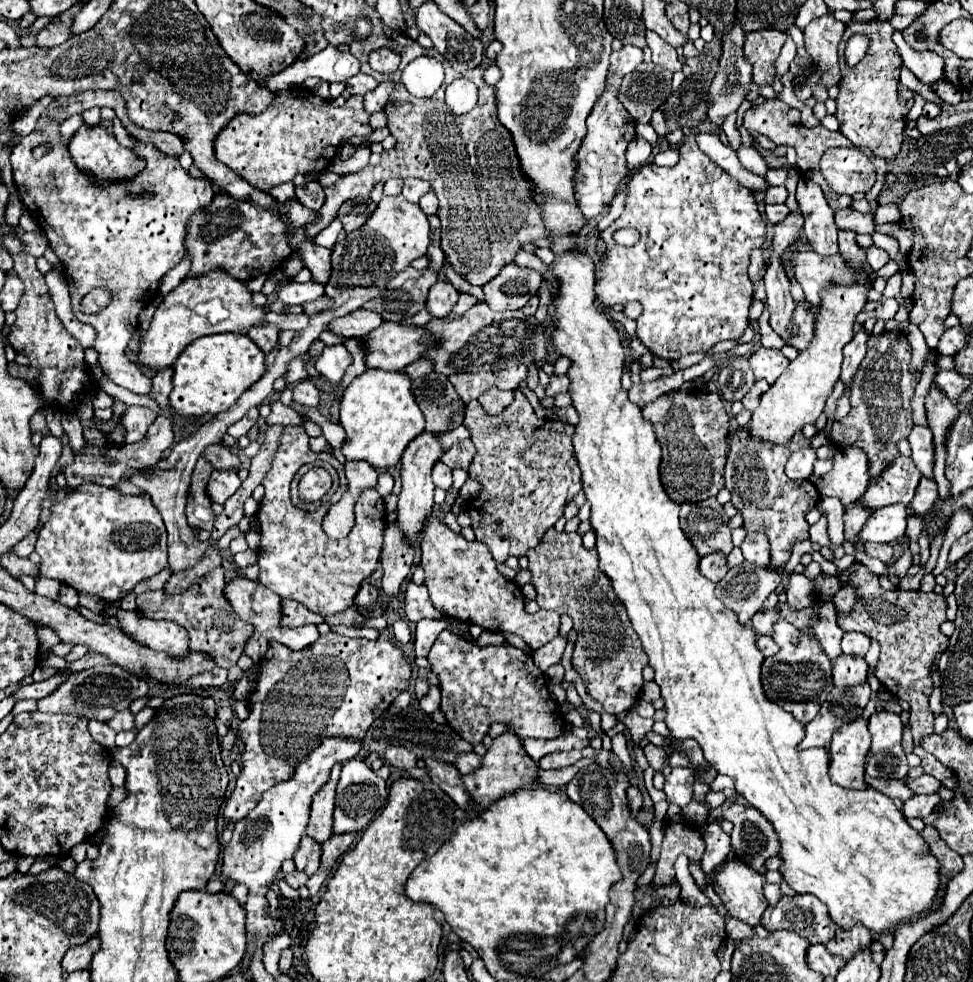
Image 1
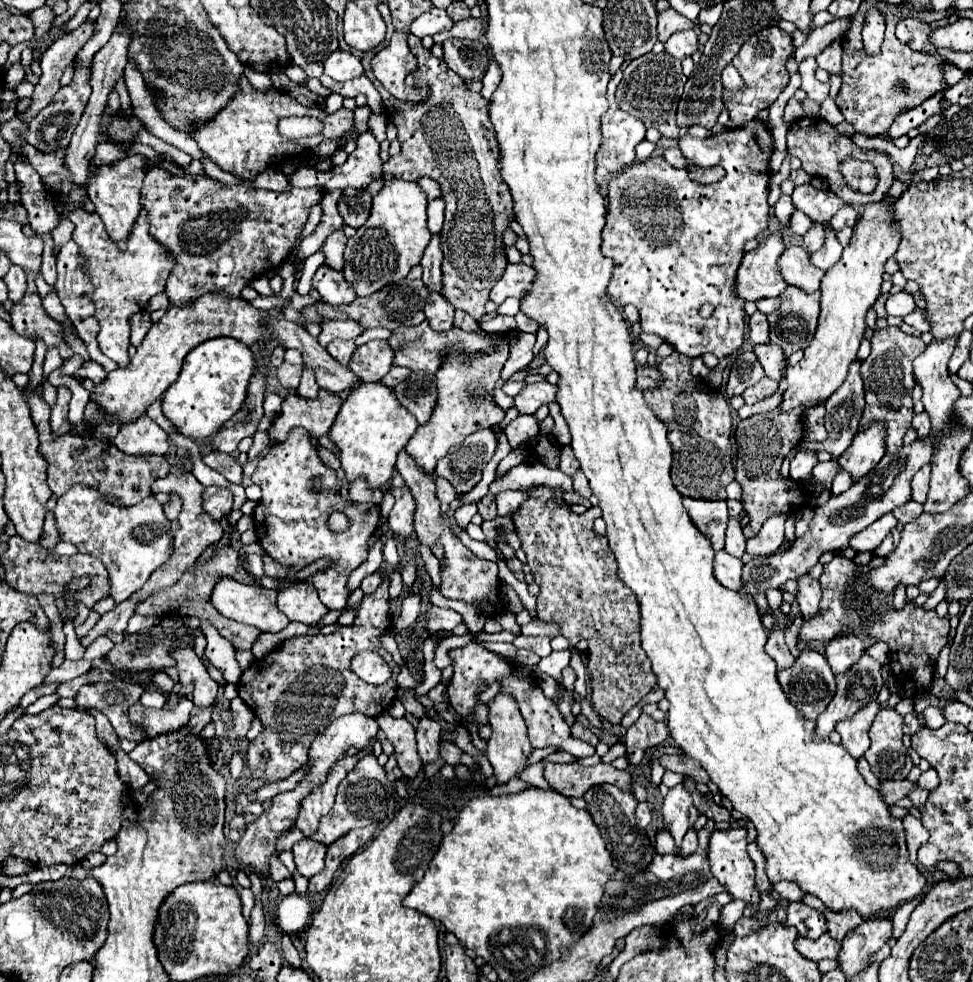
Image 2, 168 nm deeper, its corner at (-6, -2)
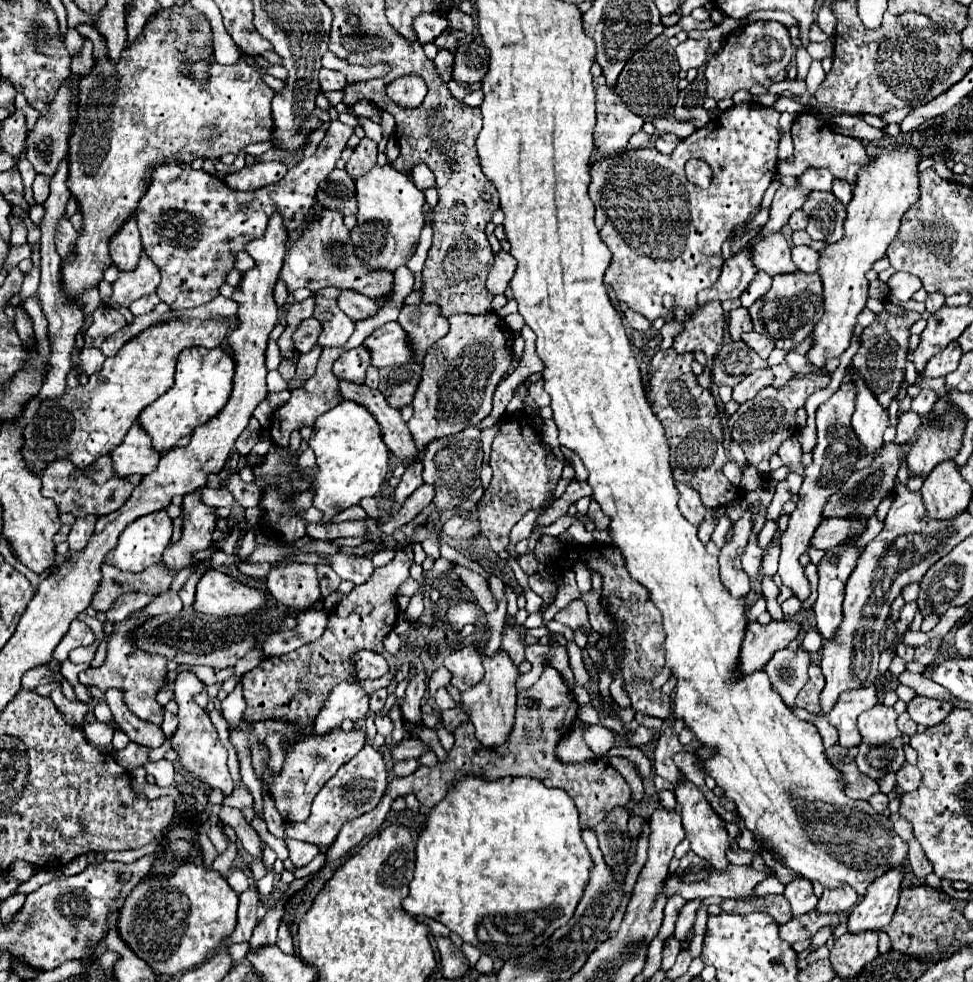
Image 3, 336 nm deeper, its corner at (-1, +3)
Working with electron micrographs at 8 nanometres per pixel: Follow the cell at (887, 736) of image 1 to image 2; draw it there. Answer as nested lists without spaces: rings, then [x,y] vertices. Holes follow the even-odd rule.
[[[884,706],[870,728],[872,746],[864,754],[878,780],[906,780],[912,760],[902,746],[902,716]]]

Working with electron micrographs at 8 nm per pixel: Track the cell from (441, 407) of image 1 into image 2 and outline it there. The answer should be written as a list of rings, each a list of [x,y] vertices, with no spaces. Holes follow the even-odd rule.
[[[412,372],[406,380],[398,382],[392,392],[398,396],[398,402],[418,420],[418,424],[426,424],[430,420],[430,412],[436,406],[436,384],[432,382],[432,374]]]

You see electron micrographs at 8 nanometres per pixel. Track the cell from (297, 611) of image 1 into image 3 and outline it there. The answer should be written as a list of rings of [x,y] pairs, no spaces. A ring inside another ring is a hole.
[[[289,563],[283,567],[273,567],[265,585],[277,603],[295,611],[307,611],[309,607],[315,607],[321,597],[313,565]]]

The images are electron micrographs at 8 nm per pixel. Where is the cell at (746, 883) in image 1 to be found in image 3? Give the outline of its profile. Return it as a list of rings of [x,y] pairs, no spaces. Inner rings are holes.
[[[681,781],[675,787],[675,797],[677,803],[681,805],[681,817],[683,817],[683,827],[685,827],[685,835],[691,841],[691,851],[697,853],[699,857],[707,859],[717,871],[725,871],[729,867],[729,859],[727,859],[727,851],[731,847],[729,841],[729,833],[723,827],[721,819],[715,815],[715,811],[711,809],[711,805],[707,803],[707,799],[703,797],[703,793],[691,783],[691,781]]]

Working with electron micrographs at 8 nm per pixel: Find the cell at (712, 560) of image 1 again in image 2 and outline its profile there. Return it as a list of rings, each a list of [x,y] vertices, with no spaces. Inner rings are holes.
[[[720,550],[716,552],[716,560],[714,560],[714,576],[724,588],[740,590],[742,588],[742,566],[744,566],[742,560]]]

